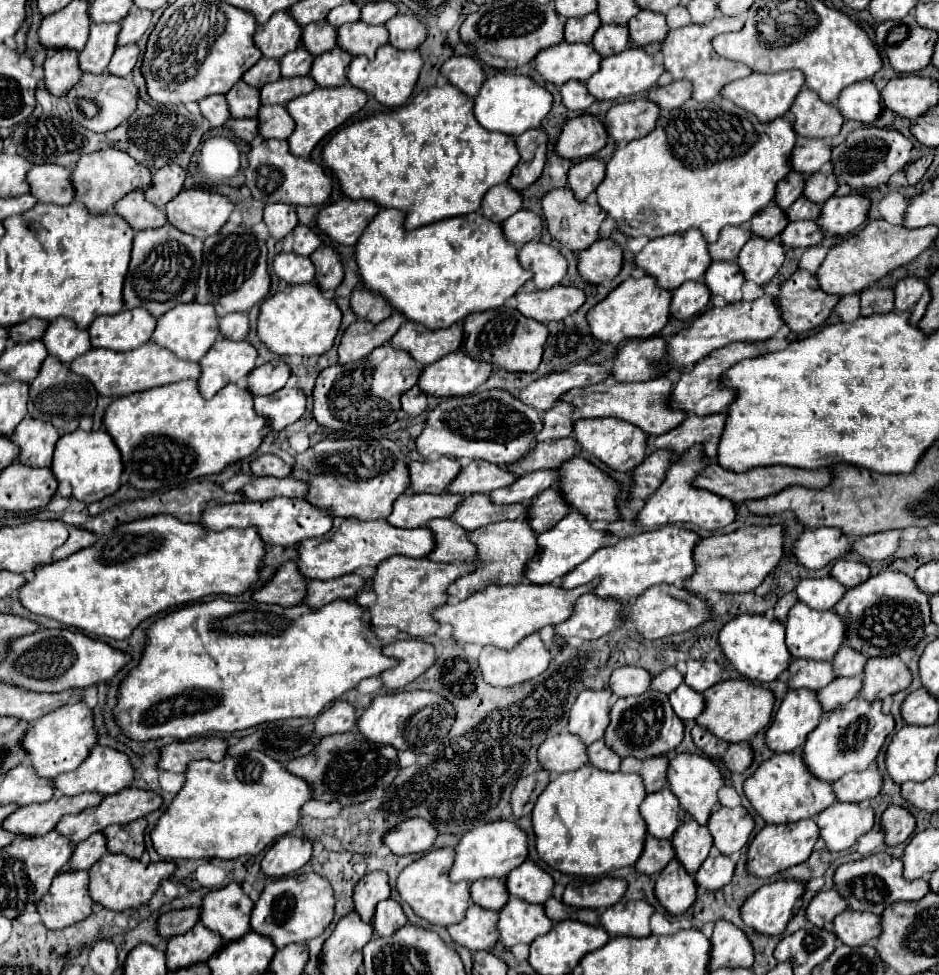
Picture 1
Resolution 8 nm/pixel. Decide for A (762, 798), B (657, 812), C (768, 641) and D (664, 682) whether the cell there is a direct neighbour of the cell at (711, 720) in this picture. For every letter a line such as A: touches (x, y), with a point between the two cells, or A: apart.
A: apart
B: apart
C: touches (751, 680)
D: apart

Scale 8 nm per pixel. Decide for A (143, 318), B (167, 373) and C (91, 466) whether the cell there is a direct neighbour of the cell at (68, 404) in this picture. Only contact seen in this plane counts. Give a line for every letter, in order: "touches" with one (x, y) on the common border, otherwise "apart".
A: apart
B: touches (85, 378)
C: touches (70, 432)

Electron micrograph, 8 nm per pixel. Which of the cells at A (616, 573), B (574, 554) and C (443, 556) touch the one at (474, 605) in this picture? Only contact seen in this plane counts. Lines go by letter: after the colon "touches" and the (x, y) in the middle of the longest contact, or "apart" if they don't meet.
A: touches (581, 585)
B: touches (540, 584)
C: apart

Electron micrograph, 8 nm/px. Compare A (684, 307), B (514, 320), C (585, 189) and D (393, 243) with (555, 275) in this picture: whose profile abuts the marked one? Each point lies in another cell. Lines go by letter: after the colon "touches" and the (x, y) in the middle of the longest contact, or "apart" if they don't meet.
A: apart
B: apart
C: apart
D: touches (523, 265)

